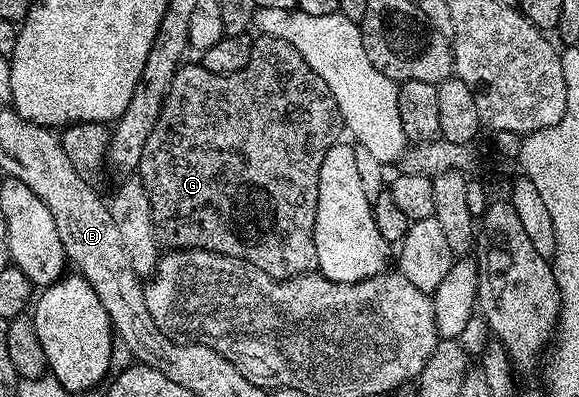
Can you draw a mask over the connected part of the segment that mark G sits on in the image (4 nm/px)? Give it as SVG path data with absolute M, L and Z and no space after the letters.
M258 36L253 43L250 62L255 63L257 81L259 81L259 85L255 89L255 97L253 97L253 123L247 121L251 117L249 105L247 105L247 109L245 109L245 105L241 105L243 97L241 95L235 97L235 93L231 91L231 81L225 81L225 75L215 75L199 63L182 64L171 83L171 91L163 103L159 123L155 123L146 145L143 146L143 155L137 162L136 172L151 199L153 228L162 246L169 245L165 247L170 250L206 249L212 253L222 253L224 257L243 259L263 271L267 271L267 275L278 279L295 277L299 273L310 272L317 263L313 232L315 231L315 211L319 203L319 167L323 167L323 159L327 156L327 151L331 151L331 147L338 144L340 137L337 136L343 133L341 112L335 111L337 105L335 95L331 95L327 83L323 83L319 87L319 75L311 75L311 71L307 71L307 63L303 59L303 55L299 55L299 51L295 51L295 47L291 47L291 43L287 43L284 39Z

